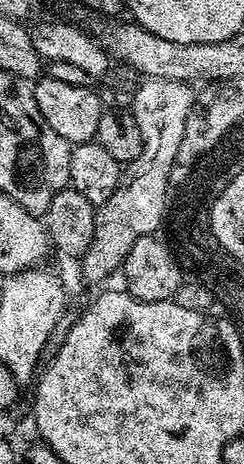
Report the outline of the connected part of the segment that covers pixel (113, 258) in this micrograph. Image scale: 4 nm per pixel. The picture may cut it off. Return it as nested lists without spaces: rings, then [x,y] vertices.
[[[145,78],[142,83],[133,94],[131,113],[135,124],[139,124],[139,132],[143,136],[143,148],[139,156],[135,156],[135,160],[124,167],[111,200],[96,207],[95,232],[91,236],[91,244],[87,252],[79,259],[81,274],[89,282],[101,282],[104,278],[111,277],[116,270],[118,273],[124,267],[127,252],[131,252],[131,244],[135,244],[135,240],[143,236],[157,234],[160,231],[161,221],[165,218],[165,205],[169,206],[171,202],[168,177],[171,176],[173,162],[176,160],[176,153],[179,152],[179,144],[183,141],[184,124],[195,99],[194,87],[188,82],[159,78]]]

